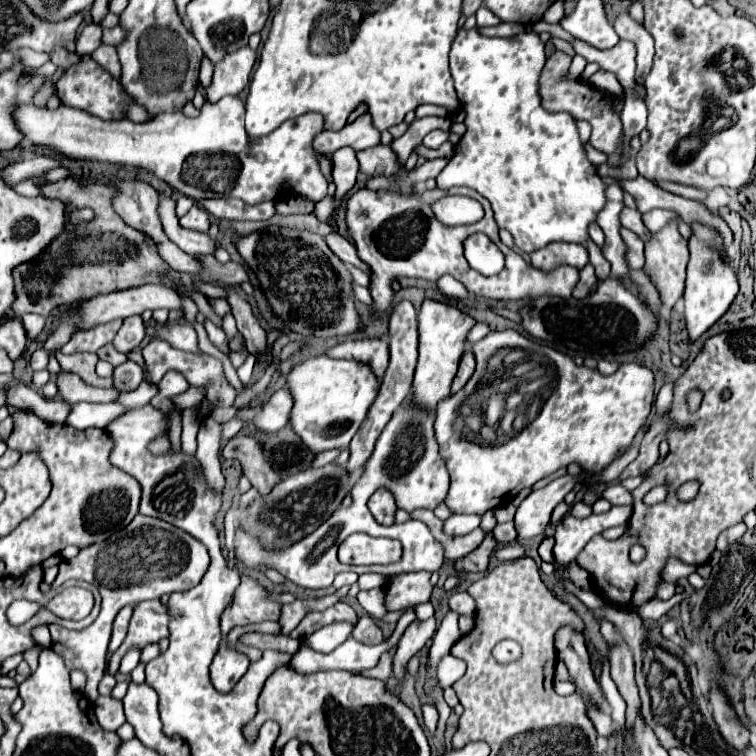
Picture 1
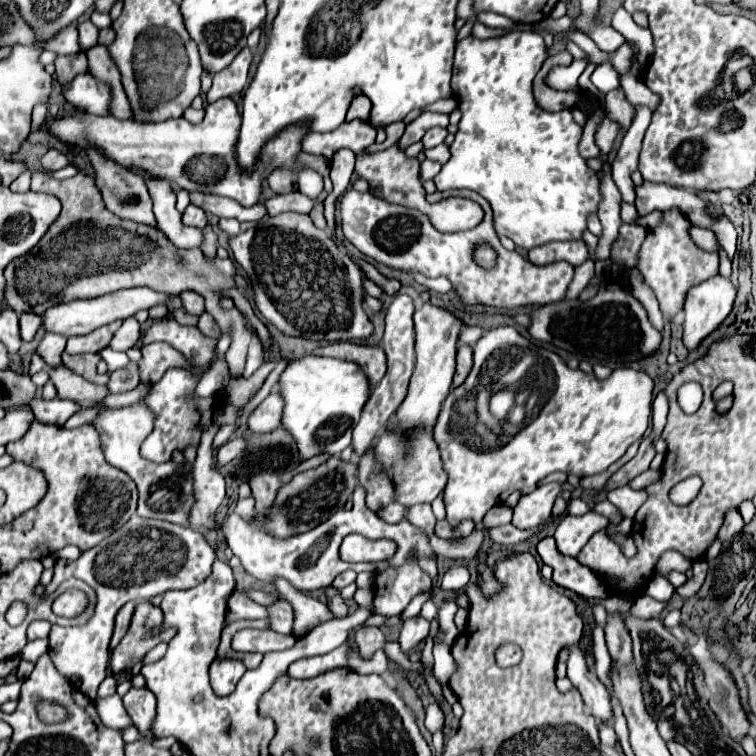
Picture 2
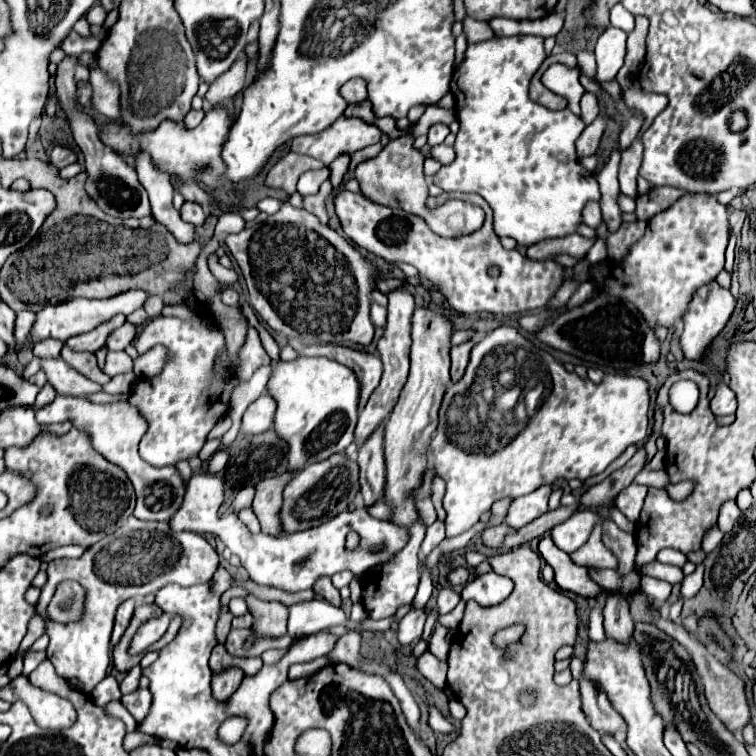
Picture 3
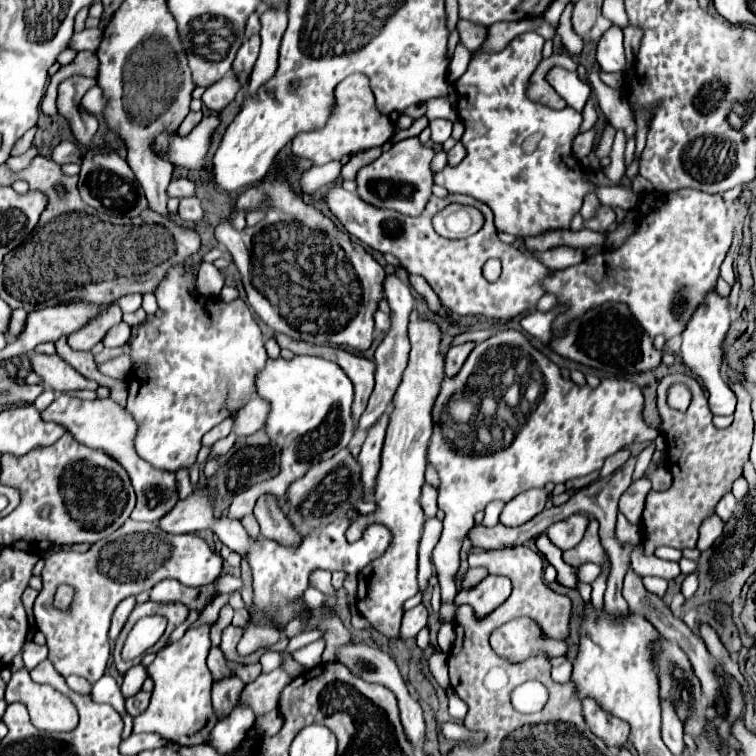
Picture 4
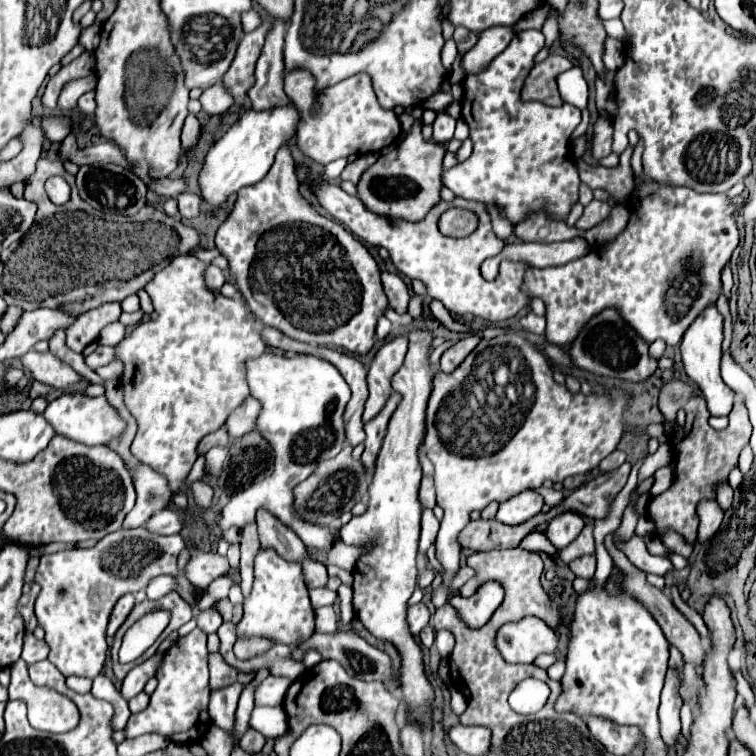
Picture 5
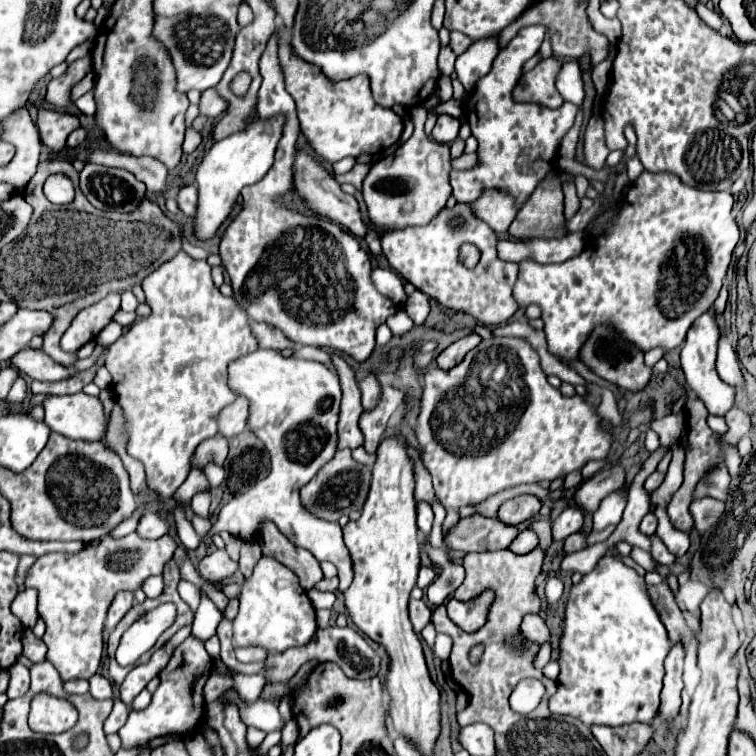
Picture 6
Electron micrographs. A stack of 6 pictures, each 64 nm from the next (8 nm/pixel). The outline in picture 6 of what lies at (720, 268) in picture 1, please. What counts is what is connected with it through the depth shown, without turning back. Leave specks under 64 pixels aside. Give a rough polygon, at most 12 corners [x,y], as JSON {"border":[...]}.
{"border":[[714,312],[688,330],[680,356],[686,384],[710,414],[724,416],[734,388],[716,372]]}

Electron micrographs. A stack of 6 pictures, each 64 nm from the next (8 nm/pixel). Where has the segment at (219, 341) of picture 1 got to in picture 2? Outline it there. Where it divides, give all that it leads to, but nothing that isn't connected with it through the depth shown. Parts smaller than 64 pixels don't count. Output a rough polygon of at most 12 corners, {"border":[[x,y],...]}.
{"border":[[208,312],[200,316],[198,328],[204,336],[218,340],[218,324]]}

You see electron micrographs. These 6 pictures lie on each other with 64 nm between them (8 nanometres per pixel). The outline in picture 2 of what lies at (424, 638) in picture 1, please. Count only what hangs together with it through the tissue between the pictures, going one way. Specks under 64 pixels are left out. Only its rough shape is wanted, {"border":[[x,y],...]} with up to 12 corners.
{"border":[[416,616],[404,622],[402,652],[416,650],[430,636],[430,622]]}

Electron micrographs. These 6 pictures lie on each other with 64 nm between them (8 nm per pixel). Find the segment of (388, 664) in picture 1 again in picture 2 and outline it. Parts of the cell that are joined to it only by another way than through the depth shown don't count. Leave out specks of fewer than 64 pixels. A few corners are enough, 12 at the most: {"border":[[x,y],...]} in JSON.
{"border":[[378,650],[370,660],[352,654],[350,668],[360,674],[388,672],[388,658]]}

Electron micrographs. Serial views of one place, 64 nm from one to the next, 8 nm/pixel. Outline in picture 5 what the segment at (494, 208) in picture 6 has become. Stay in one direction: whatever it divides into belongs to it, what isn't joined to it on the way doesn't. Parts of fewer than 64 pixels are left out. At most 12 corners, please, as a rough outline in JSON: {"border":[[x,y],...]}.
{"border":[[492,212],[492,226],[500,240],[508,240],[514,234],[506,220],[500,220]]}

